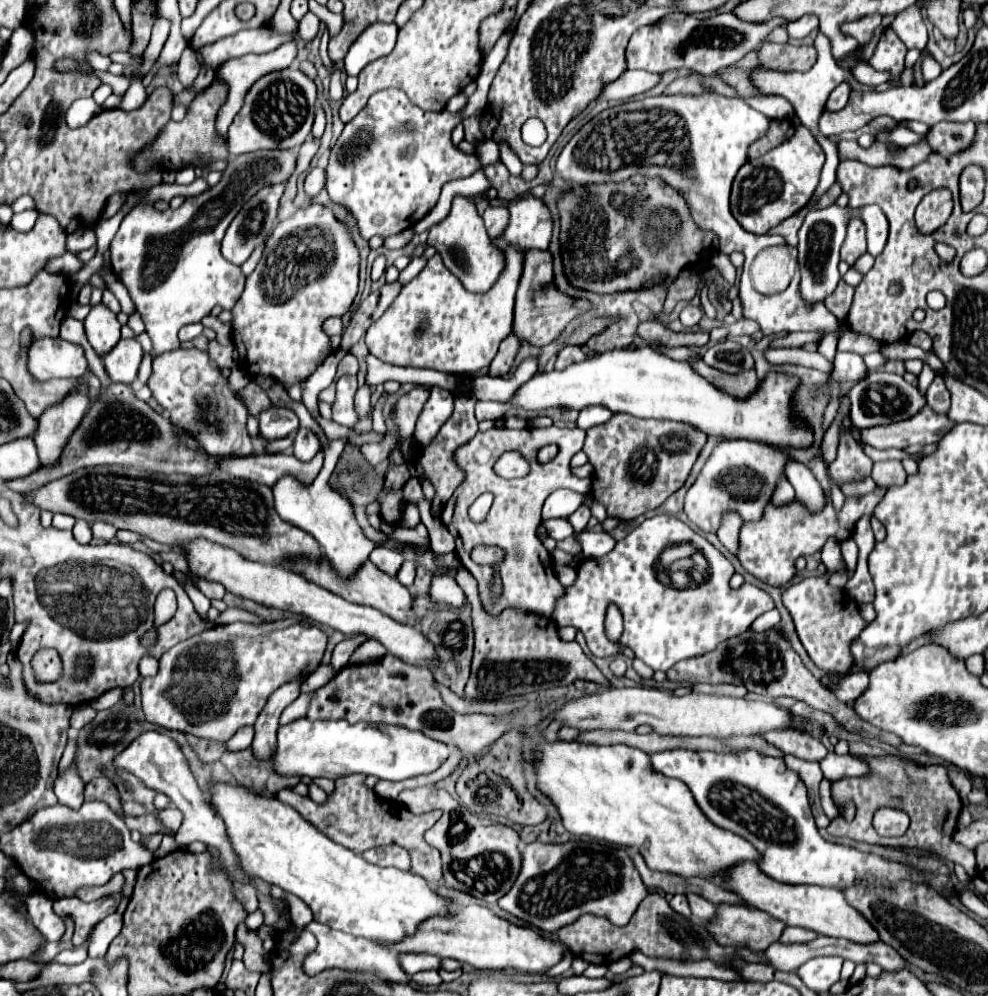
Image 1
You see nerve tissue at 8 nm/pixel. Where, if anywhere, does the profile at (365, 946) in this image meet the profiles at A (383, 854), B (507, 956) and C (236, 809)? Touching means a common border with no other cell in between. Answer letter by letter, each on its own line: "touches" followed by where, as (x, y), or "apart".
A: apart
B: touches (393, 950)
C: touches (350, 934)

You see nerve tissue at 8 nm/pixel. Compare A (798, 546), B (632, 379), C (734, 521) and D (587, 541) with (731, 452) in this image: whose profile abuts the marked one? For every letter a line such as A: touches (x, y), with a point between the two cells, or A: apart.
A: touches (761, 516)
B: touches (752, 440)
C: touches (723, 514)
D: apart

